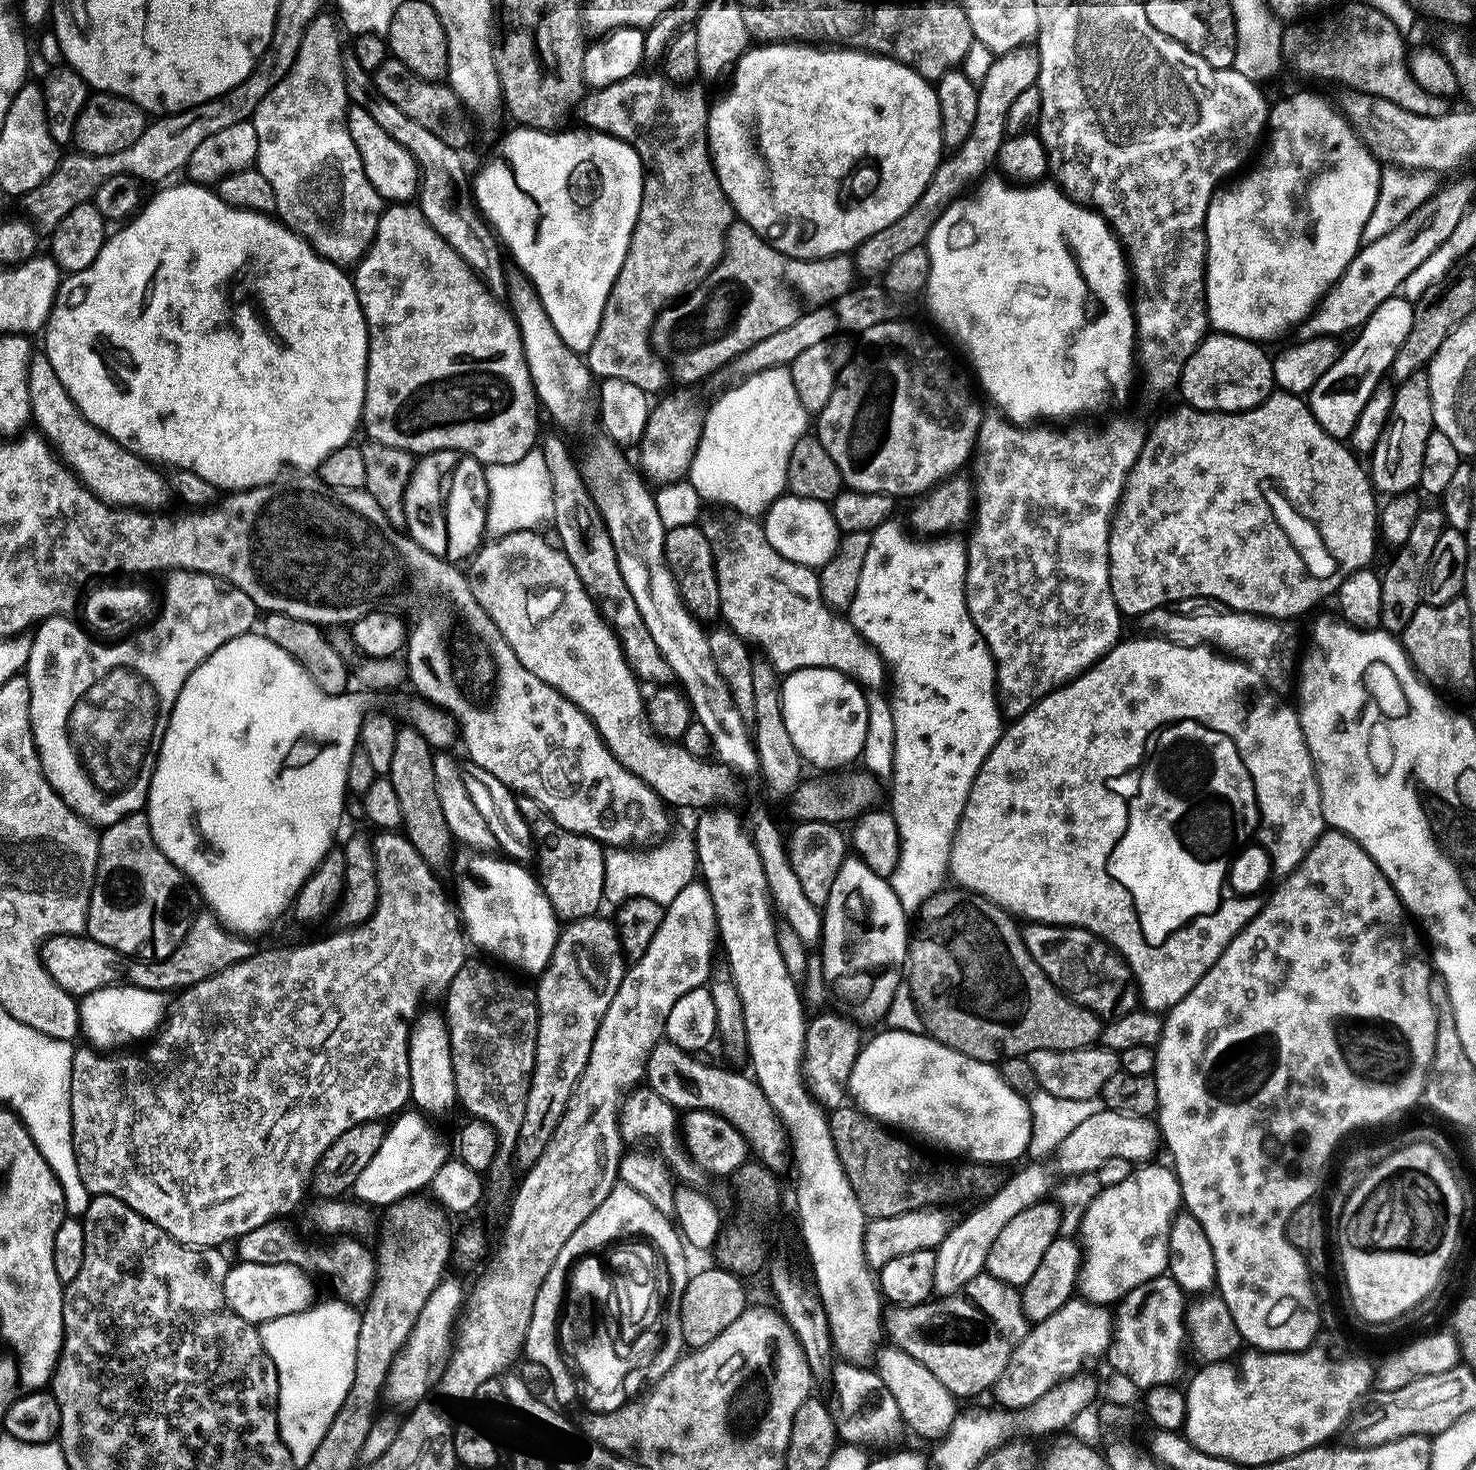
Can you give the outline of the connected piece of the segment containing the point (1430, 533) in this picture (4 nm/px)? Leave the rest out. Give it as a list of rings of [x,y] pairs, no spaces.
[[[1425,507],[1414,518],[1414,526],[1410,526],[1410,534],[1403,544],[1395,549],[1396,557],[1388,564],[1388,569],[1380,576],[1382,586],[1382,614],[1380,628],[1393,634],[1403,634],[1406,626],[1410,626],[1410,618],[1414,618],[1414,610],[1422,603],[1422,586],[1424,574],[1430,566],[1430,554],[1434,554],[1434,546],[1444,533],[1446,521],[1439,507]]]

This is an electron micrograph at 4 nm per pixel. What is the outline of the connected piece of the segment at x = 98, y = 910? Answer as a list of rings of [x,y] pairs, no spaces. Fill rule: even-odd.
[[[143,811],[132,812],[129,816],[123,816],[118,822],[107,825],[99,833],[100,845],[98,846],[98,866],[96,867],[96,881],[92,887],[92,897],[88,903],[88,922],[86,925],[87,935],[92,939],[102,942],[102,946],[110,946],[114,950],[118,950],[129,958],[138,960],[165,960],[180,943],[182,938],[186,938],[188,928],[192,925],[192,917],[194,909],[192,909],[192,900],[184,893],[184,884],[186,888],[186,877],[184,873],[178,870],[178,866],[174,866],[174,862],[170,862],[170,858],[166,858],[166,854],[162,854],[162,850],[158,846],[158,842],[154,842],[154,834],[150,830],[150,822],[147,815]]]

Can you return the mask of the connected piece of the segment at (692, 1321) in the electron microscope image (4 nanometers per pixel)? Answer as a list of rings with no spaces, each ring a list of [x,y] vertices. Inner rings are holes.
[[[711,1267],[691,1273],[678,1309],[679,1338],[692,1350],[714,1342],[714,1338],[718,1338],[718,1334],[722,1334],[722,1330],[726,1330],[726,1326],[730,1326],[730,1322],[734,1322],[734,1318],[738,1318],[750,1304],[744,1293],[745,1281],[741,1277],[722,1267]]]

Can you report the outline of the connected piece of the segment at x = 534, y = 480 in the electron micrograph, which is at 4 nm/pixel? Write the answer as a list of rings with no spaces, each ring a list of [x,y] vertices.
[[[533,450],[526,458],[509,464],[489,464],[484,470],[484,481],[488,487],[488,513],[484,527],[489,537],[505,536],[515,532],[535,532],[553,519],[554,490],[552,478],[543,451]]]

